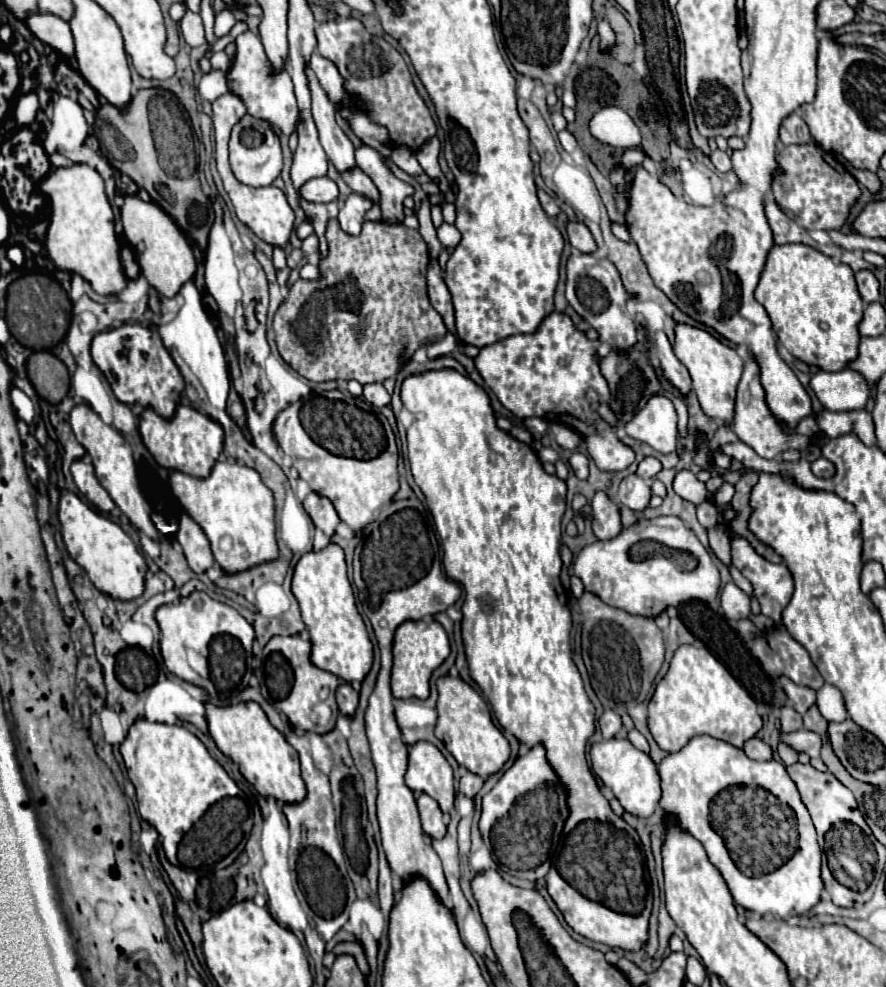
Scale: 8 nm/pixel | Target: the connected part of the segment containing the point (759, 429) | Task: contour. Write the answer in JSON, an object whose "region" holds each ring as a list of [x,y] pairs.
{"region":[[[754,355],[748,357],[746,365],[744,365],[744,373],[742,379],[738,383],[738,393],[736,393],[736,409],[734,409],[734,419],[732,419],[732,429],[738,435],[738,439],[746,445],[750,445],[760,457],[764,459],[774,459],[776,455],[780,455],[786,449],[800,449],[806,451],[810,447],[810,439],[802,437],[802,435],[792,435],[792,433],[784,433],[780,429],[780,425],[776,423],[774,415],[770,415],[770,407],[766,407],[766,391],[760,383],[760,367],[758,361],[754,359]]]}

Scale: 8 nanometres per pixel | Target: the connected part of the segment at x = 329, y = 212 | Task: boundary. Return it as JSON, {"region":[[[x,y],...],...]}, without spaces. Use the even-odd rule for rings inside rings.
{"region":[[[300,195],[298,199],[300,199],[300,205],[302,205],[306,217],[308,217],[310,223],[314,225],[314,231],[316,231],[318,239],[320,239],[320,241],[326,239],[326,223],[338,215],[338,203],[336,201],[324,203],[324,205],[320,205],[320,203],[310,203],[310,201],[302,199],[302,195]]]}

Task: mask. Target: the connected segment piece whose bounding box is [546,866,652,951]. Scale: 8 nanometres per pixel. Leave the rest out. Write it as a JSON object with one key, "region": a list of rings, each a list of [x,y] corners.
{"region":[[[555,866],[550,867],[548,875],[546,877],[546,889],[552,897],[552,901],[556,903],[556,907],[562,911],[566,923],[582,937],[590,939],[590,941],[596,941],[596,943],[604,943],[608,945],[610,949],[618,947],[618,949],[624,949],[624,951],[640,951],[642,945],[648,943],[648,926],[649,918],[652,911],[652,895],[649,887],[649,873],[645,869],[644,877],[648,885],[648,895],[646,895],[646,907],[644,907],[644,913],[640,917],[632,917],[632,915],[622,915],[622,913],[616,913],[612,909],[606,909],[604,905],[600,903],[594,903],[590,899],[586,899],[584,895],[580,895],[576,889],[572,889],[556,871]]]}

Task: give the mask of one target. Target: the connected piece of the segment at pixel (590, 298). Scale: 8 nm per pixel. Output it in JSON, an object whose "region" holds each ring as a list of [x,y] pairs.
{"region":[[[572,251],[566,263],[566,299],[574,311],[578,311],[578,315],[582,315],[594,329],[598,329],[600,339],[608,341],[612,349],[628,349],[636,343],[636,327],[632,317],[626,313],[628,295],[620,283],[616,267],[608,259]]]}

